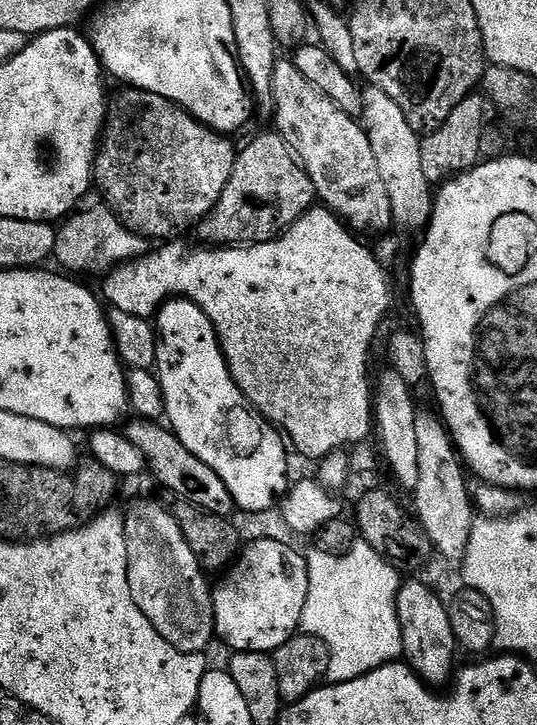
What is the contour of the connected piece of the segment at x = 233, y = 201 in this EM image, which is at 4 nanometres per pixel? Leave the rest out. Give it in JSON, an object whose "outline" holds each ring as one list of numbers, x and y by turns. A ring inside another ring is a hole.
{"outline":[[269,130,256,136,245,148,239,149,234,166,234,174,230,174,230,182,226,182,226,190,218,198,214,210,198,225,198,233,208,246,251,246,275,240,277,236,300,220,308,213,308,209,317,203,316,187,306,174,304,165,297,160,291,146,285,142,279,132]]}

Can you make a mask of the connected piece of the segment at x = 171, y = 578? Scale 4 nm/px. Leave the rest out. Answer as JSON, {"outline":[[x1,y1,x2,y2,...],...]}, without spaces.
{"outline":[[136,504,129,510,128,517,123,517,122,534,126,538,130,594,138,610,142,610,146,618,150,618,154,630,158,630,158,634,162,634,162,638,166,638,170,646,180,652,204,652,207,644,216,636,212,588,208,584,209,577,190,550,175,515,169,509,167,512,160,504]]}

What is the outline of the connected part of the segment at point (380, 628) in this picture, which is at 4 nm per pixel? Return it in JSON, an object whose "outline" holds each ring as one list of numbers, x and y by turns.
{"outline":[[356,542,344,556,309,552,306,559,310,590,300,628,307,635,322,638,330,650,327,679,334,684,350,682,399,661,404,655,400,619,396,614,401,573,363,542]]}

